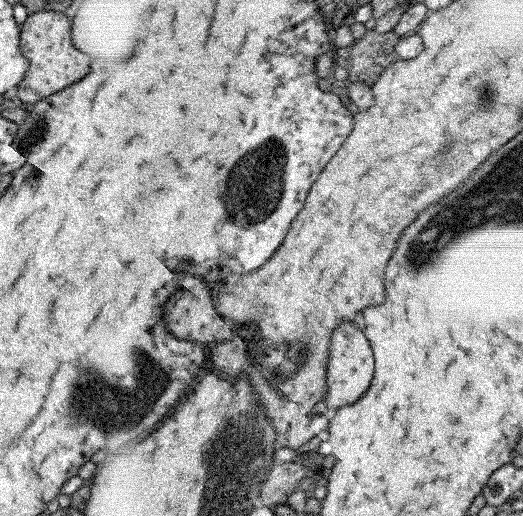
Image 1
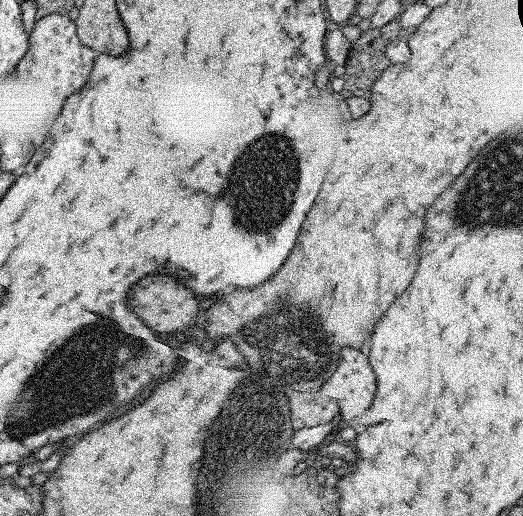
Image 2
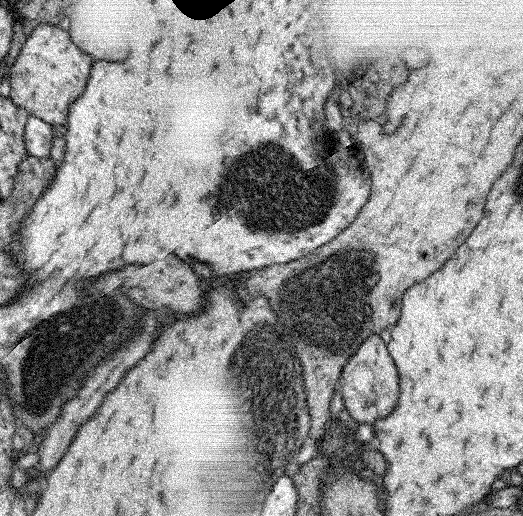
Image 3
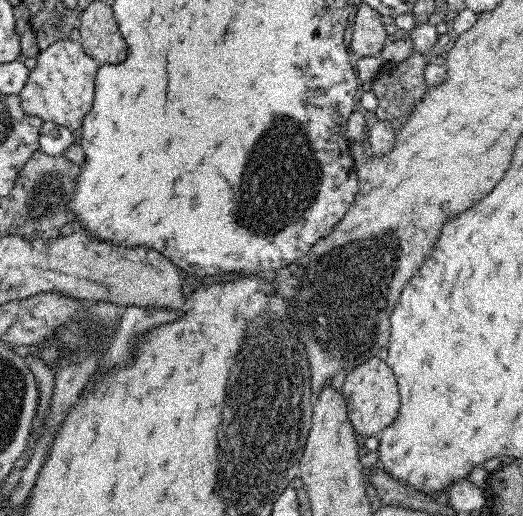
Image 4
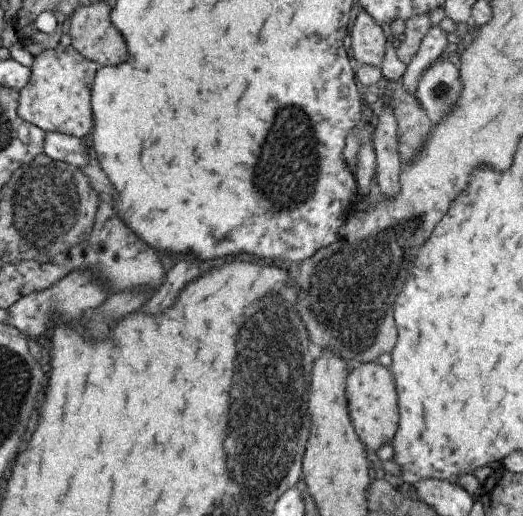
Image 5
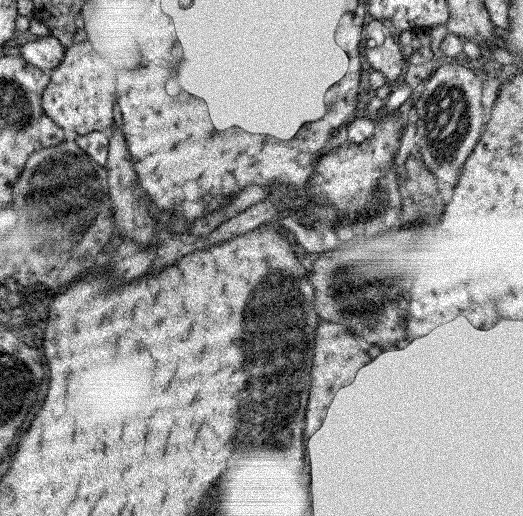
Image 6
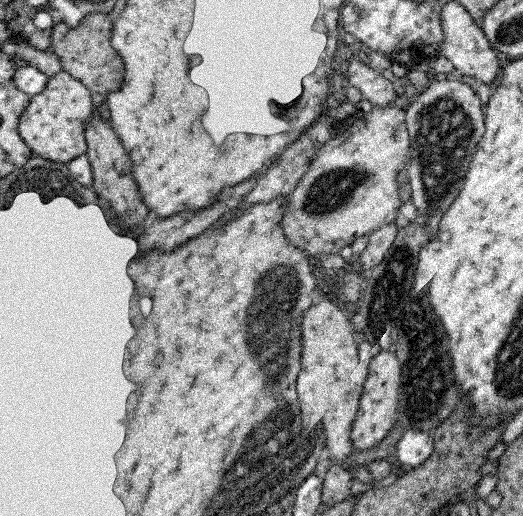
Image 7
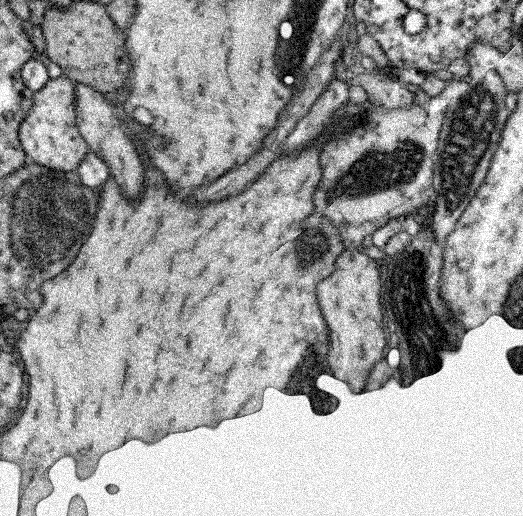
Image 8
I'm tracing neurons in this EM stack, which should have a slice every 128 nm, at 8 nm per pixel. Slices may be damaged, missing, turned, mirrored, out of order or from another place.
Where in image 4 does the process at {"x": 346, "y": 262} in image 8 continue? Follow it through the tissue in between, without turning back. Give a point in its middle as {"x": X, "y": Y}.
{"x": 330, "y": 468}

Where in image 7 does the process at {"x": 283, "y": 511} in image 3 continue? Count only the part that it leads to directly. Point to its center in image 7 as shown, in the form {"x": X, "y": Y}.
{"x": 308, "y": 498}

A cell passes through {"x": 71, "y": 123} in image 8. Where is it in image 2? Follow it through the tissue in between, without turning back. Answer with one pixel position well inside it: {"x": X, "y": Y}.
{"x": 55, "y": 64}

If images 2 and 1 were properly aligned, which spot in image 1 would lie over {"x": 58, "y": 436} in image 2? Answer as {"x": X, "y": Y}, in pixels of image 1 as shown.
{"x": 80, "y": 459}

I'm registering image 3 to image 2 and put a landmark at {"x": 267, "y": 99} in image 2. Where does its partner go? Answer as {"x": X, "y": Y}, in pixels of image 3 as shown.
{"x": 268, "y": 113}

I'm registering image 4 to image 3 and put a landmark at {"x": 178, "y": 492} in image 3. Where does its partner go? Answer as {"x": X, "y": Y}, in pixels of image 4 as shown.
{"x": 179, "y": 508}

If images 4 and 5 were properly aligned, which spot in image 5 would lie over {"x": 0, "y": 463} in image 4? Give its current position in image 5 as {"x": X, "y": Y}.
{"x": 0, "y": 458}

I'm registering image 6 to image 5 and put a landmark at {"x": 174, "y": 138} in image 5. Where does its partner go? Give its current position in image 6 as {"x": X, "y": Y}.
{"x": 177, "y": 133}

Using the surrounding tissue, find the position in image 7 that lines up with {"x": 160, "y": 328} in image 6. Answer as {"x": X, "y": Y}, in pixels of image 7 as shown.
{"x": 148, "y": 340}

